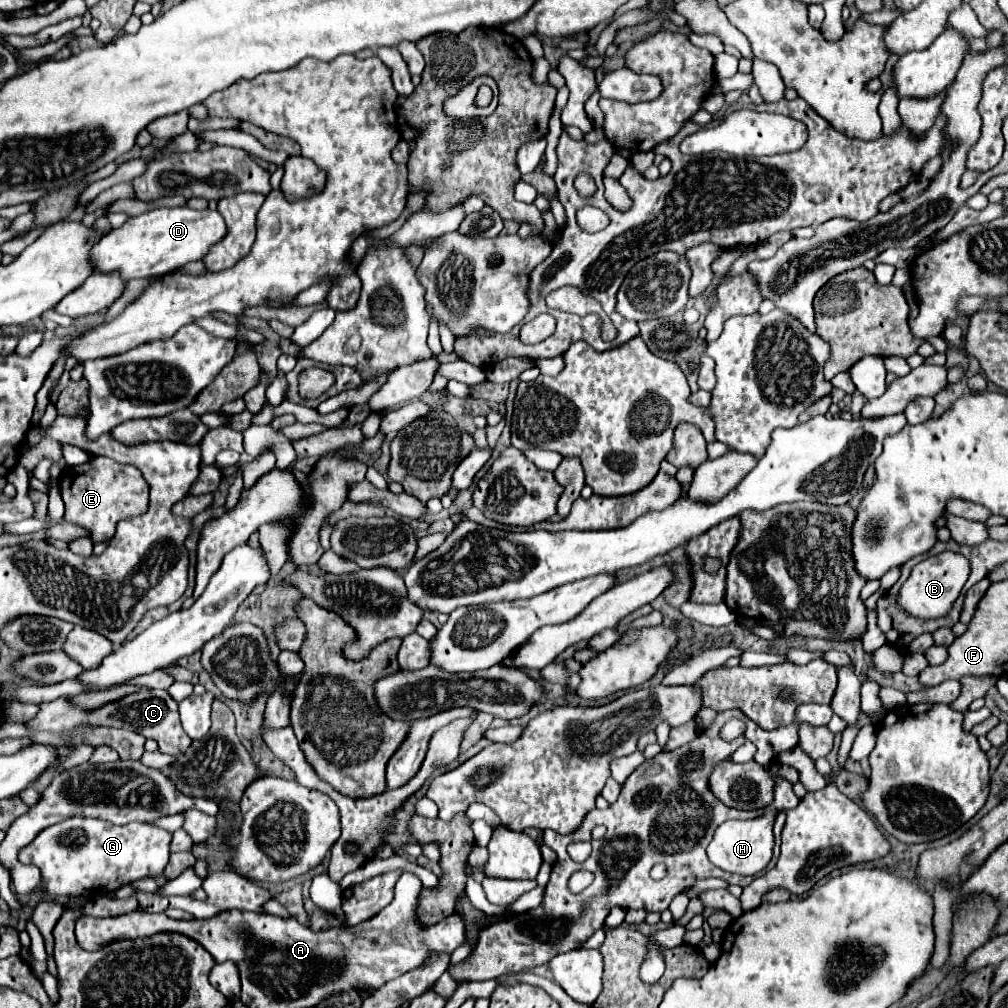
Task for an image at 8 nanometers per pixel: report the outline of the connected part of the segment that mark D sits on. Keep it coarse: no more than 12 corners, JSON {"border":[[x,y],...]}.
{"border":[[159,208],[91,248],[125,282],[201,260],[225,236],[219,212]]}

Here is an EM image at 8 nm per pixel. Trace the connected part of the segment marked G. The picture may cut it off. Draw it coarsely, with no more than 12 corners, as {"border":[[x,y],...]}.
{"border":[[69,818],[19,850],[45,896],[97,898],[169,862],[151,824]]}

